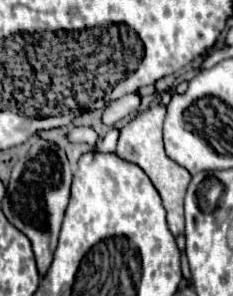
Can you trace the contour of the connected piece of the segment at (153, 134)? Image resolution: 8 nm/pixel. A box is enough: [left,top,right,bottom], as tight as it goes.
[115,104,191,236]

